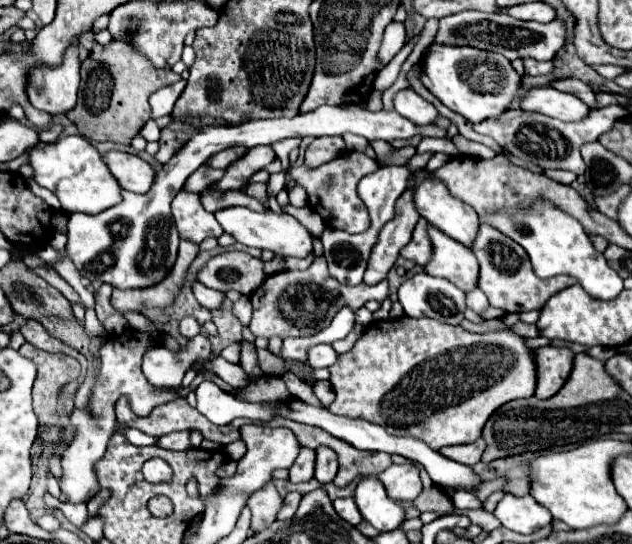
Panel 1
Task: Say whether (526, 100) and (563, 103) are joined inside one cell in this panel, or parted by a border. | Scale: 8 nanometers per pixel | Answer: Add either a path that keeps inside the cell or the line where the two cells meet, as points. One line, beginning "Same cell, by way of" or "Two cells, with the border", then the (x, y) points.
Same cell, by way of (545, 105)

